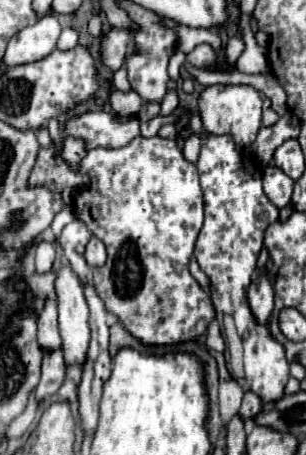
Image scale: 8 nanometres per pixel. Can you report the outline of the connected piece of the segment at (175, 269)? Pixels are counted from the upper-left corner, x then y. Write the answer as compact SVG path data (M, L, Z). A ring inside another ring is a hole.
M159 135L155 137L135 137L131 143L127 143L125 147L119 147L119 149L91 149L87 151L87 157L83 157L83 161L79 163L77 167L77 173L79 175L87 175L91 179L91 183L87 187L81 187L77 193L75 193L75 199L73 199L73 211L75 211L75 217L81 219L89 231L101 239L105 243L105 249L107 249L107 261L103 267L95 267L93 269L93 285L99 293L99 297L103 299L105 307L109 313L115 313L119 317L119 321L123 323L123 327L135 335L137 339L141 339L143 343L147 345L173 345L173 343L181 343L181 341L189 341L189 339L197 339L199 335L203 335L207 331L207 325L209 321L215 317L215 311L213 311L213 303L211 303L211 297L209 297L209 291L205 291L189 273L189 259L193 255L193 249L195 249L195 241L197 241L197 235L201 231L201 225L203 225L203 191L199 187L199 175L197 175L197 167L189 161L185 161L177 141L173 139L163 139Z

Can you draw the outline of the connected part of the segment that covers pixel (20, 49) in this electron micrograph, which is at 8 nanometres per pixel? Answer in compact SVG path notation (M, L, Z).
M45 15L35 25L21 29L9 41L3 61L9 67L39 61L39 59L43 59L55 51L59 35L61 35L61 25L59 25L57 17Z

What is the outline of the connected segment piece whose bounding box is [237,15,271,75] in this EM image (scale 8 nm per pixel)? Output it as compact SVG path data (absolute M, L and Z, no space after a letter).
M241 15L239 29L241 29L241 35L243 35L243 41L245 41L245 51L237 61L237 69L241 73L253 73L253 75L271 73L271 65L269 65L269 59L267 59L267 49L261 47L255 41L247 15Z

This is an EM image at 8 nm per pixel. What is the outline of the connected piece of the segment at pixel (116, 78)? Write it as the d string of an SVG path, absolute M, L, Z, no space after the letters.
M125 65L113 73L113 83L115 83L115 87L119 91L129 91L131 89L131 85L127 81L127 69L125 69Z

